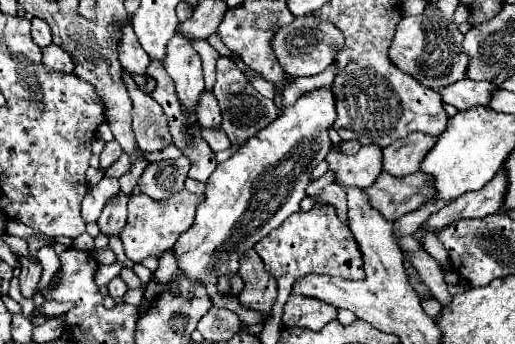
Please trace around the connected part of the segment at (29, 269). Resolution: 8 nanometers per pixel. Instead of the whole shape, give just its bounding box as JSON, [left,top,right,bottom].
[19,258,41,298]

